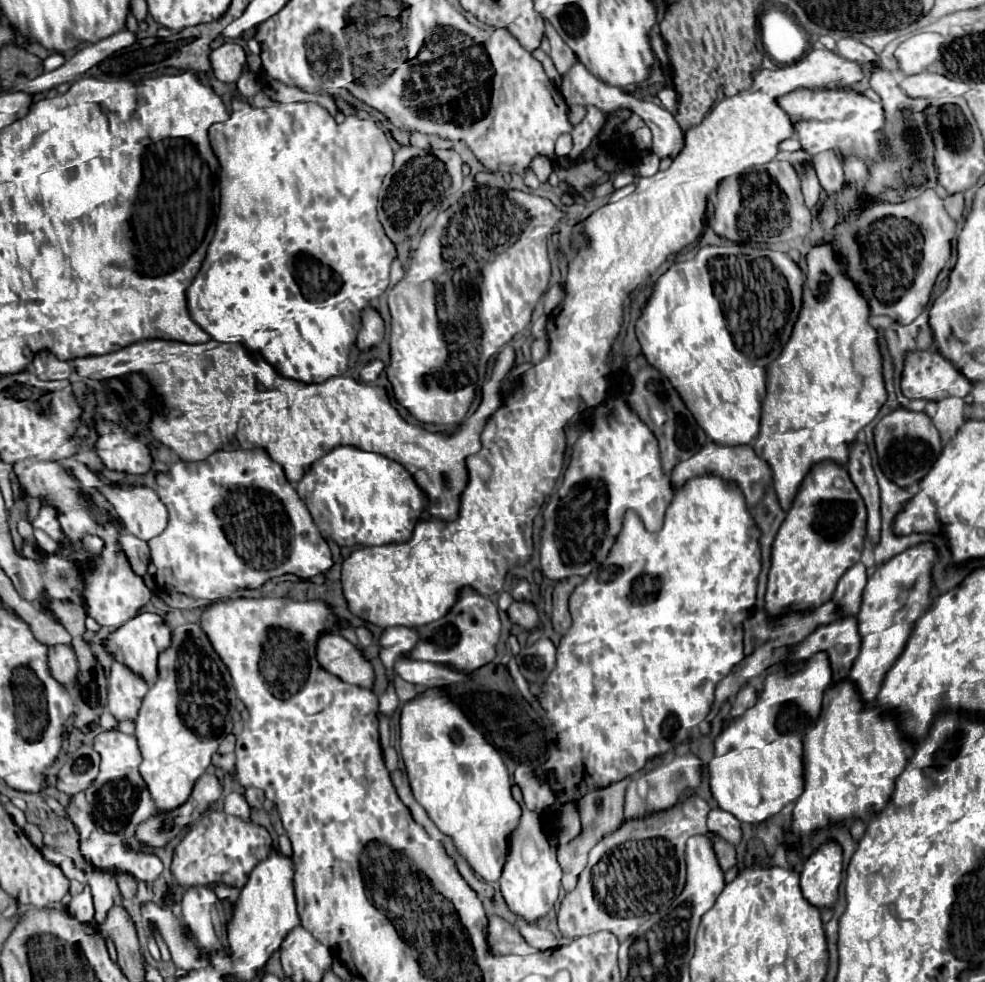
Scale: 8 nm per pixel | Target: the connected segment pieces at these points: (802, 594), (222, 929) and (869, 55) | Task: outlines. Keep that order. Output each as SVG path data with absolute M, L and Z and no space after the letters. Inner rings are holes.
M835 461L813 465L773 541L765 593L767 615L777 617L785 611L807 611L827 603L843 573L859 561L865 533L867 509L847 469Z
M197 885L185 891L181 901L183 921L191 937L207 953L227 949L227 919L223 905L209 885Z
M851 37L837 41L837 53L843 55L845 59L851 59L851 61L857 61L857 63L869 63L869 61L879 59L873 49L869 49L867 45L863 45L861 41L851 39Z

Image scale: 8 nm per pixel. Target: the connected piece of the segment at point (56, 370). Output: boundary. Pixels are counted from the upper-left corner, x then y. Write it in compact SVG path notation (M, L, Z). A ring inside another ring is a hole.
M49 351L37 353L37 357L33 357L31 367L39 379L69 379L71 375L69 361L59 361Z

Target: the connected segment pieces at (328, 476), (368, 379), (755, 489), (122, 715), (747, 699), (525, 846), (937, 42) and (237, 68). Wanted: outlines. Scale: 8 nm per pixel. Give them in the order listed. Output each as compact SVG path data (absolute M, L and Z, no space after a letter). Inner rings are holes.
M337 447L319 461L315 461L309 473L297 483L297 493L305 501L323 537L335 541L339 547L387 545L387 543L409 541L421 511L429 503L423 489L415 483L413 475L401 463L389 461L385 455L369 453L357 447Z
M371 361L369 365L365 365L365 367L359 371L359 377L361 377L363 383L373 383L373 381L379 377L381 371L383 371L383 363L381 363L381 361Z
M707 443L701 447L701 451L697 451L691 459L687 461L681 461L673 473L671 473L671 483L673 487L681 487L687 479L695 477L695 475L703 475L703 473L715 473L715 475L721 475L723 479L727 481L737 481L737 485L741 487L745 499L747 499L747 505L755 505L763 493L765 493L765 487L771 483L771 469L769 469L769 463L763 461L761 457L755 455L753 447L751 445L733 445L733 447L725 447L725 445L717 445L717 443Z
M113 663L109 675L107 707L117 721L135 721L141 701L147 693L147 683L121 663Z
M745 685L745 687L737 693L737 697L735 697L735 701L733 701L731 715L733 715L733 717L743 715L745 709L751 709L751 707L755 705L755 701L757 701L757 691L755 691L755 687Z
M523 809L517 829L509 835L509 853L505 857L505 869L499 879L501 893L515 915L521 915L529 923L547 915L561 889L561 867L557 863L557 849L551 841L547 821L529 809Z
M917 33L905 39L895 51L901 71L905 75L915 75L925 71L939 57L941 43L943 37L939 33Z
M229 41L229 43L223 43L219 49L211 51L209 61L211 61L211 69L219 81L235 83L243 73L245 51L241 45Z

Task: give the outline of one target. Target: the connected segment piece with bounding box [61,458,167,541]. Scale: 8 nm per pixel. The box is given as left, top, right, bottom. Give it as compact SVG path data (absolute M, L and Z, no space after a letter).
M73 458L65 459L61 463L71 468L82 486L95 488L101 495L105 495L107 501L115 507L115 511L117 511L119 519L123 521L125 529L129 533L133 533L135 537L139 537L143 541L149 541L149 539L157 537L165 529L165 525L167 525L167 509L165 509L165 505L161 503L161 499L157 497L157 493L151 487L145 487L145 485L125 485L125 483L107 485L107 483L99 480L85 464Z

